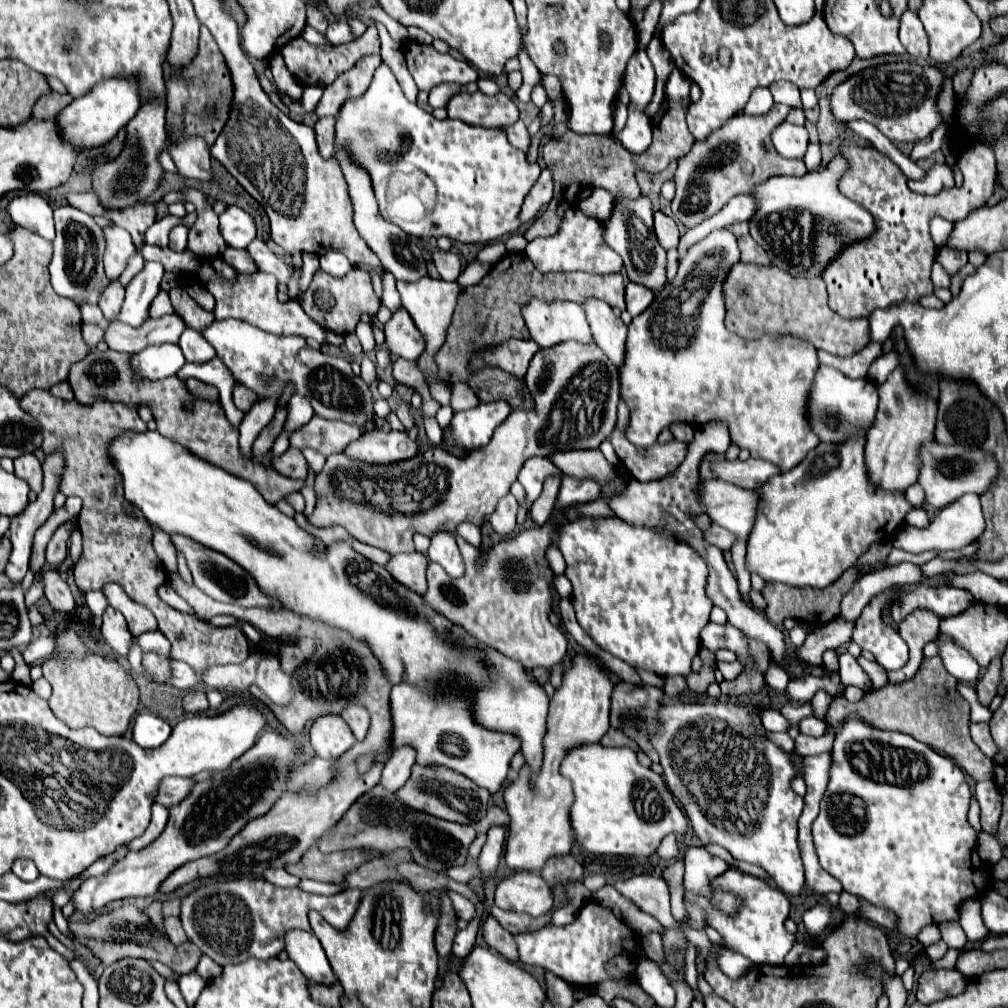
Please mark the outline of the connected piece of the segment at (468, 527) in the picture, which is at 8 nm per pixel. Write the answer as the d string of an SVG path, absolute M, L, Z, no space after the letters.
M462 522L458 528L456 528L456 534L462 536L466 542L474 544L474 546L480 546L480 528L474 526L474 524L468 524L468 522Z

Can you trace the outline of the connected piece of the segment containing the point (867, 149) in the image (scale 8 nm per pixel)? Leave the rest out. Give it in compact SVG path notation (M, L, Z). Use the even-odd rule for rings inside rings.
M846 142L842 154L852 162L852 172L840 182L840 190L848 198L856 198L866 210L876 214L876 234L868 242L848 246L828 270L824 270L824 282L828 286L830 308L842 318L868 318L874 310L890 308L906 300L920 302L920 298L934 292L930 270L936 258L936 244L928 232L928 220L938 214L950 222L958 222L968 216L972 208L980 208L988 202L996 188L996 158L990 142L976 144L972 150L960 154L956 166L964 170L964 186L942 190L936 196L916 194L906 186L904 172L874 146L856 146Z

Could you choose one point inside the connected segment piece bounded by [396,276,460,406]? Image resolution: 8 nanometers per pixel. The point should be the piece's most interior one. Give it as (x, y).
(430, 303)

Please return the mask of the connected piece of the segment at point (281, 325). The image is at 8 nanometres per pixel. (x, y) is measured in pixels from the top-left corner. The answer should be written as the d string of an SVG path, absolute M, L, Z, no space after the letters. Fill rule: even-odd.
M212 258L206 262L206 266L200 266L190 278L198 280L214 298L214 316L218 320L236 318L242 322L248 322L264 332L270 334L282 334L282 336L304 336L304 338L316 339L322 346L326 345L326 330L319 326L310 316L304 314L302 306L297 300L289 300L285 303L278 300L278 280L274 274L266 274L258 270L256 274L240 274L230 264L226 264L222 258ZM248 306L248 312L244 312Z

